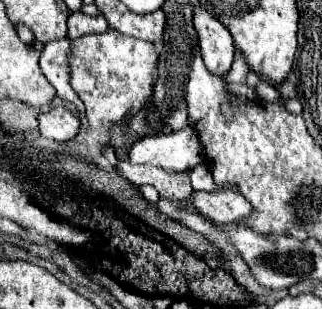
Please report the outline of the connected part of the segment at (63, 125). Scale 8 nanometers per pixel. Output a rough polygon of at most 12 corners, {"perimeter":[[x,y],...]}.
{"perimeter":[[62,105],[40,113],[42,137],[54,143],[76,137],[78,115]]}

